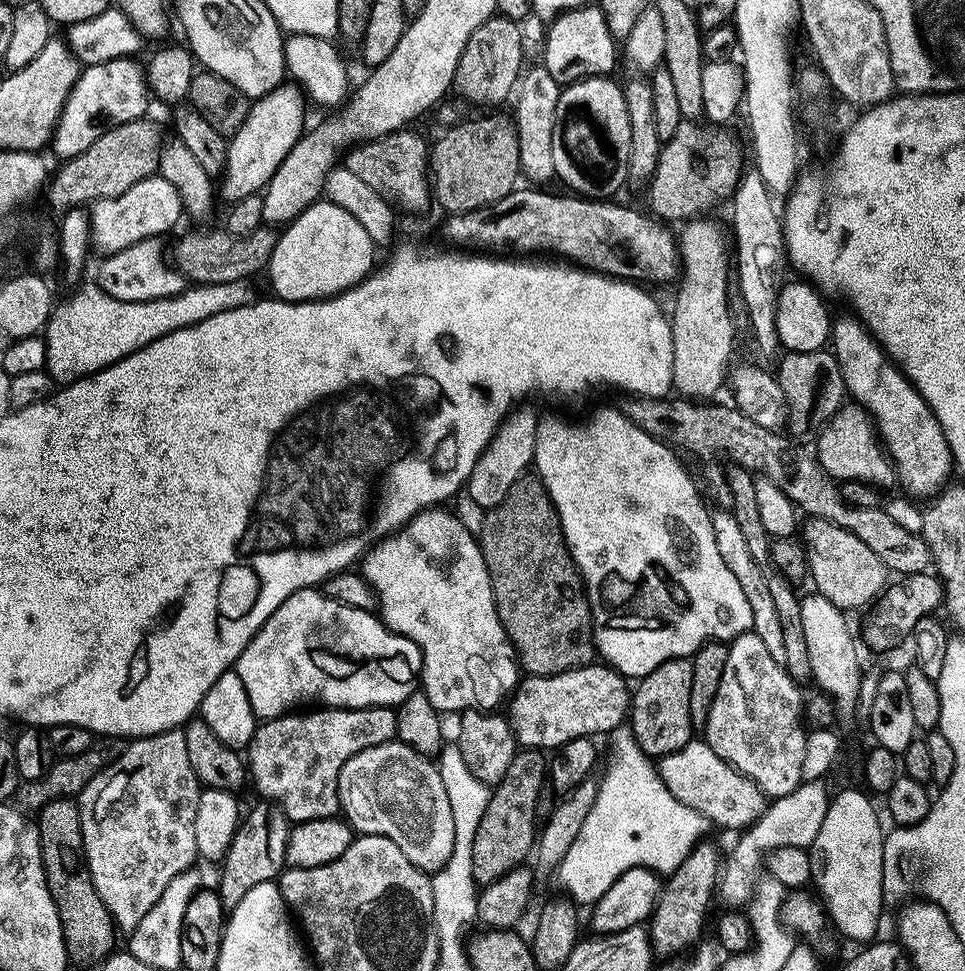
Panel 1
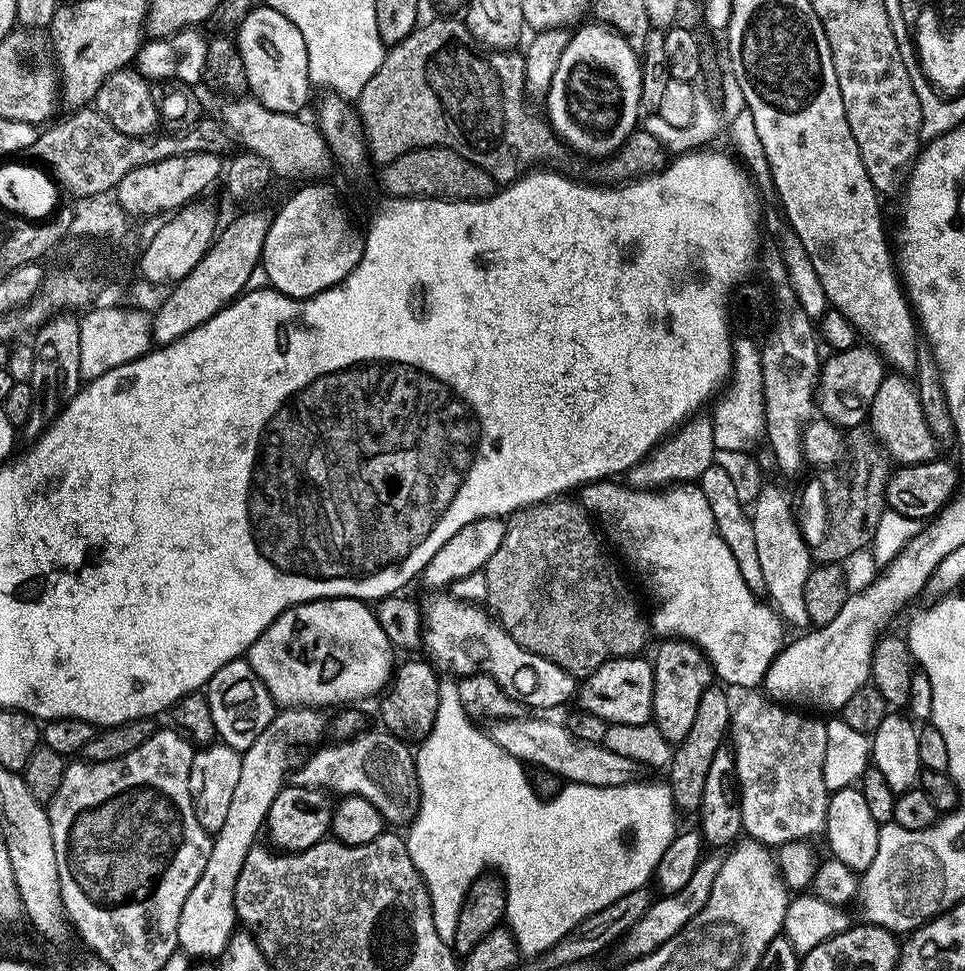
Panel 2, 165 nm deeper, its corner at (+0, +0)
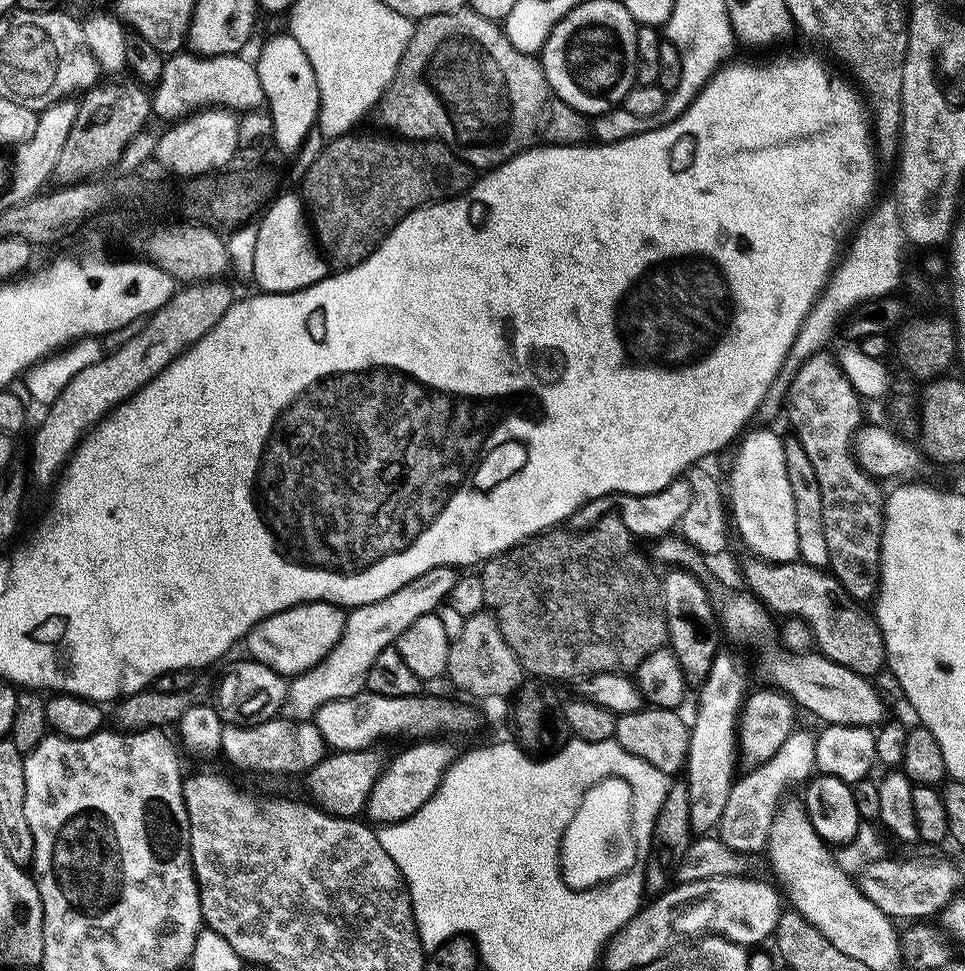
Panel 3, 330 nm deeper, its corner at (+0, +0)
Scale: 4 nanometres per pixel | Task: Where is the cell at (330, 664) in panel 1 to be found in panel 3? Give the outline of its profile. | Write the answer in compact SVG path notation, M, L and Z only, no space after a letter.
M300 604L277 616L271 616L257 626L246 638L247 655L258 664L265 664L270 670L285 678L301 676L314 670L338 646L344 633L345 609L325 604Z

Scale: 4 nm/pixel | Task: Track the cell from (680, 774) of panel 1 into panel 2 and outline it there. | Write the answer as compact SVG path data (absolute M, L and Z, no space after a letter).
M503 720L491 725L492 740L504 752L520 763L534 764L546 771L564 778L571 784L594 786L595 788L621 788L633 783L642 772L642 766L636 761L614 754L603 745L586 743L579 740L563 723L548 720Z

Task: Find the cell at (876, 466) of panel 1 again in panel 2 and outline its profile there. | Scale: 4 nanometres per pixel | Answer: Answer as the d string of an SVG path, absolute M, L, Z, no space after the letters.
M885 375L882 387L874 398L870 431L876 437L880 447L900 466L930 464L942 452L935 434L926 424L926 414L922 412L920 393L916 391L915 383L906 376Z

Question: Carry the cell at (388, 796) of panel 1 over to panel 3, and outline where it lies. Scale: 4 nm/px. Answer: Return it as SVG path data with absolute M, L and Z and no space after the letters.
M277 718L265 724L253 724L251 726L234 724L225 727L221 748L223 758L228 759L234 767L245 768L248 772L265 772L268 776L296 776L299 772L300 775L306 774L314 766L322 763L326 757L325 741L315 723L300 722L295 724L288 718Z

